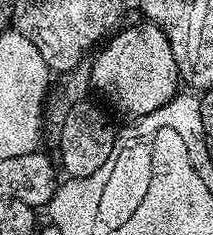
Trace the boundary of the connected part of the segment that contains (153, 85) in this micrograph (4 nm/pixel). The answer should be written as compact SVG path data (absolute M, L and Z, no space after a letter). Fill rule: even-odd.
M141 24L119 28L93 54L94 65L89 66L93 92L98 92L116 112L130 117L126 119L141 119L164 107L180 89L176 55L172 55L164 31L159 25Z

